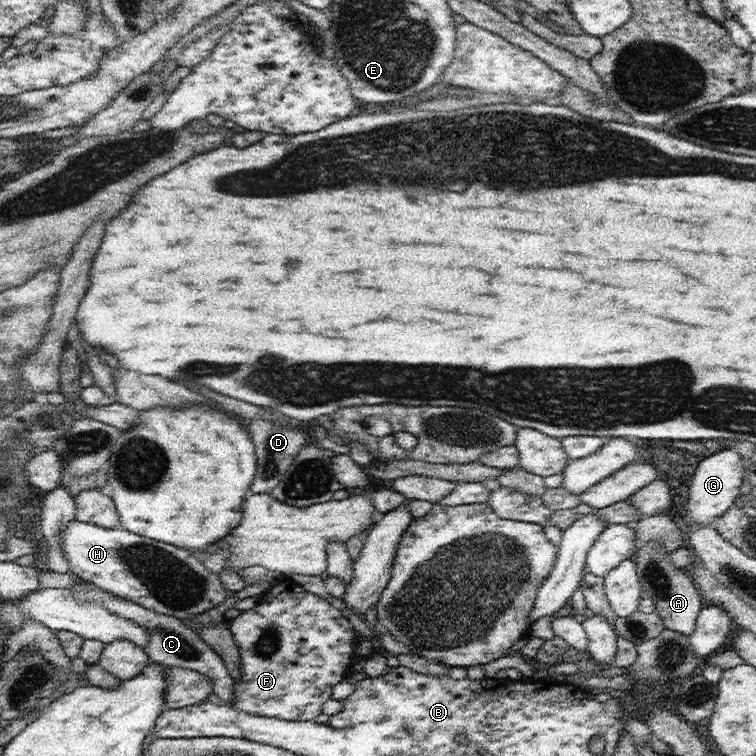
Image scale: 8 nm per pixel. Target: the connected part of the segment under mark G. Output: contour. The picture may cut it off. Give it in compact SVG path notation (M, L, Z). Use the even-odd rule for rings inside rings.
M734 450L716 452L700 462L692 477L687 504L684 508L684 521L687 522L688 526L692 523L712 524L718 517L729 511L730 505L742 496L740 486L744 480L744 468L748 465L749 461L742 459L742 455Z

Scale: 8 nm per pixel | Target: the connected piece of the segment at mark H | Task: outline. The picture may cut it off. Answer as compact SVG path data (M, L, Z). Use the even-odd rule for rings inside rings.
M72 520L61 532L61 549L69 572L113 595L160 614L188 620L217 607L226 599L220 575L204 567L188 549L146 538L119 527L109 529Z

